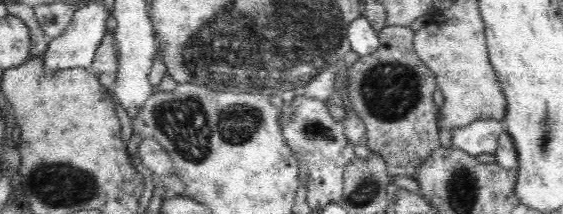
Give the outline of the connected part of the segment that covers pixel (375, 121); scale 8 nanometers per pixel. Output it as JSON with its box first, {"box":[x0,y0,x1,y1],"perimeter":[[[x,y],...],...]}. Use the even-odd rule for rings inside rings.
{"box":[346,25,440,178],"perimeter":[[[384,25],[378,35],[380,47],[346,69],[348,101],[364,122],[368,149],[380,154],[389,175],[414,178],[416,169],[440,147],[438,109],[432,98],[437,85],[435,75],[420,61],[411,28]]]}

